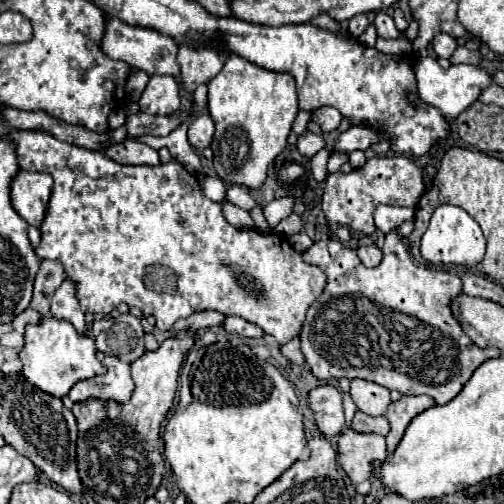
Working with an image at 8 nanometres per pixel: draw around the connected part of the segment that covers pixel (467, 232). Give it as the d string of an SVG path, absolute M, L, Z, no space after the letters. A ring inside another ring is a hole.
M438 206L430 218L430 226L422 236L420 254L430 264L462 264L462 266L476 266L482 262L486 250L486 240L482 236L482 230L470 214L458 206Z

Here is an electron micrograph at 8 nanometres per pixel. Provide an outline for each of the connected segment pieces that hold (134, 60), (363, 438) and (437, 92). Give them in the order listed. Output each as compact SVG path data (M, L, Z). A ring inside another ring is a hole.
M110 18L106 24L106 34L102 40L102 50L106 56L112 60L124 60L136 70L144 70L146 74L168 74L168 76L180 76L180 64L176 60L178 54L178 44L170 36L164 36L152 28L140 28L140 26L130 26L122 22L120 18Z
M344 430L338 440L338 462L360 494L368 494L374 480L374 464L386 460L386 440L378 434Z
M434 56L416 58L414 60L414 74L416 74L416 86L418 86L420 98L426 104L438 108L442 112L442 116L448 120L454 120L462 110L466 110L478 98L482 88L492 84L492 76L488 72L484 72L480 66L458 64L458 66L450 66L444 70Z

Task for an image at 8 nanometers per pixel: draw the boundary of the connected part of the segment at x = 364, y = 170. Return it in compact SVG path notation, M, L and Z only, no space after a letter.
M374 156L362 168L356 168L350 174L342 174L342 172L328 174L326 188L322 194L322 210L328 218L328 222L350 226L364 234L372 234L376 230L372 214L378 204L412 206L414 208L418 204L424 188L426 186L422 180L422 172L410 158L406 158L406 156Z

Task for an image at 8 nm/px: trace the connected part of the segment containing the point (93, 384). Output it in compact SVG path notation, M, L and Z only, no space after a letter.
M106 356L106 368L108 372L104 376L78 382L68 394L70 400L88 402L90 398L96 398L126 404L134 390L134 382L130 378L130 364L124 364L116 356Z

